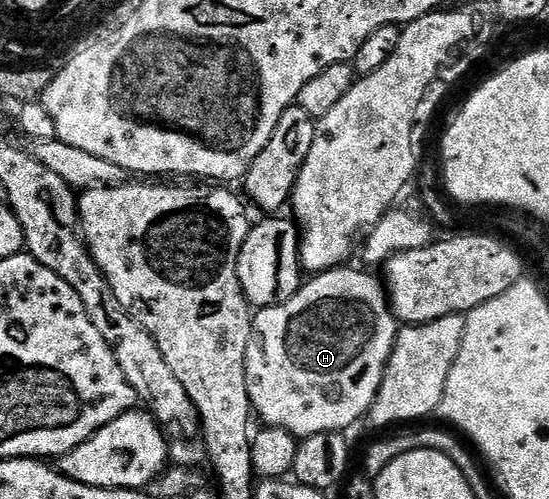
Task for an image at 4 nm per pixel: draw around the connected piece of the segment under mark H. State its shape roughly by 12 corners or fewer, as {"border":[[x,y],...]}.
{"border":[[350,267],[252,314],[252,412],[349,431],[399,322]]}

